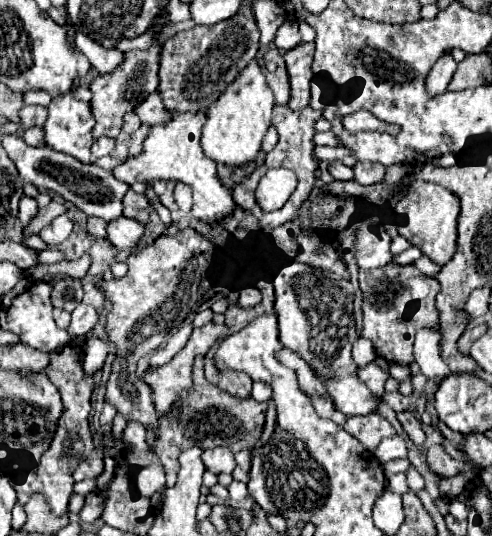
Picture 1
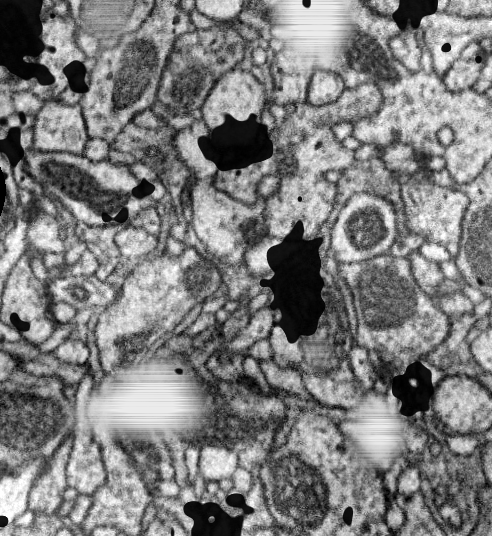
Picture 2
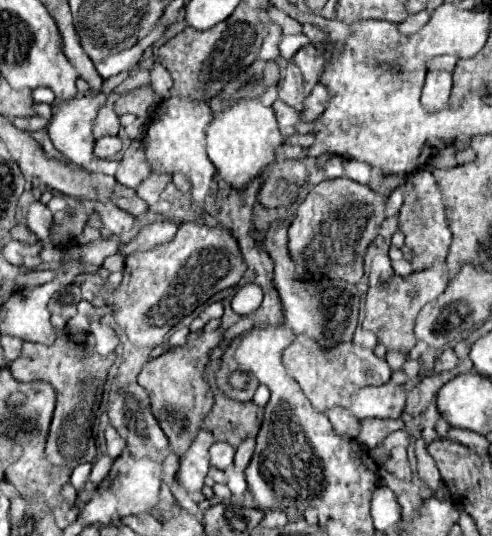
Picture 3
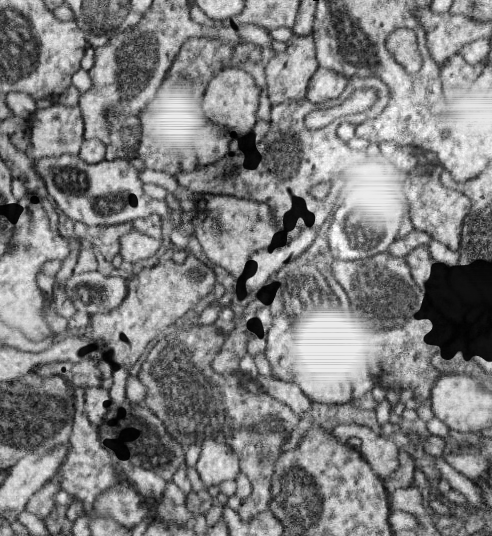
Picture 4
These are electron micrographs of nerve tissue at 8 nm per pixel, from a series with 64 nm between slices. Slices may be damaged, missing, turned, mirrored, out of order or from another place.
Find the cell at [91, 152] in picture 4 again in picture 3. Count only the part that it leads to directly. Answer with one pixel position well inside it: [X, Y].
[109, 147]

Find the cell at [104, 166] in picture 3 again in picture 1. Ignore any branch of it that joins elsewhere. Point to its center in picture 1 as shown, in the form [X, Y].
[173, 152]

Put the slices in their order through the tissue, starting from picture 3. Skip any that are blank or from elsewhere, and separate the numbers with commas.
3, 1, 2, 4

